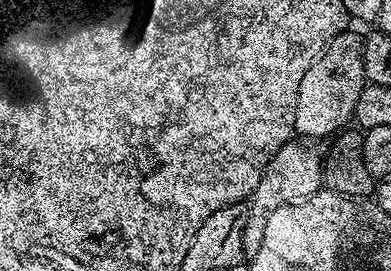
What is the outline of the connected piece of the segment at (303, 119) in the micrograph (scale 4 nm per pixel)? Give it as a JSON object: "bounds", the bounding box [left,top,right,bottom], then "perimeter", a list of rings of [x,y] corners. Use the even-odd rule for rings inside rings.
{"bounds":[294,31,365,138],"perimeter":[[[344,31],[336,35],[319,52],[318,57],[309,67],[309,71],[305,71],[305,79],[301,79],[301,87],[297,91],[295,104],[294,128],[294,132],[300,138],[311,137],[314,133],[338,134],[346,126],[343,124],[346,121],[350,122],[355,116],[355,104],[365,84],[363,76],[364,38],[351,32]]]}

